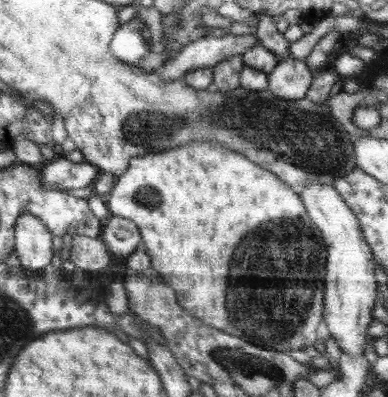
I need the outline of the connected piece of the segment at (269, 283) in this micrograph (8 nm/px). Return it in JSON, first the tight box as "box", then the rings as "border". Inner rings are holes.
{"box":[105,142,328,353],"border":[[[190,142],[171,150],[162,150],[130,159],[129,167],[118,175],[115,185],[105,197],[105,203],[107,204],[109,215],[131,219],[138,226],[141,241],[151,259],[151,267],[158,272],[162,282],[174,289],[178,303],[190,315],[196,316],[203,322],[209,323],[210,326],[214,326],[223,332],[229,332],[230,335],[243,338],[252,345],[272,351],[288,353],[294,351],[294,349],[303,349],[303,347],[311,345],[319,346],[316,340],[316,330],[320,320],[324,318],[323,302],[328,249],[318,227],[307,216],[297,191],[289,187],[284,181],[281,181],[268,169],[250,161],[244,154],[222,146],[218,142]]]}

